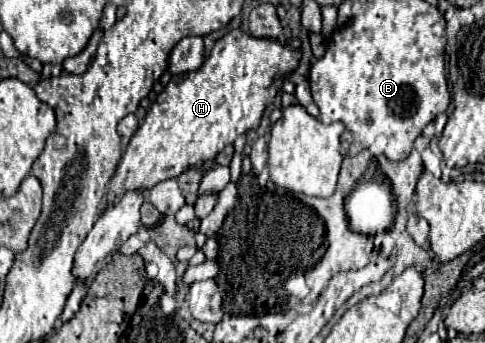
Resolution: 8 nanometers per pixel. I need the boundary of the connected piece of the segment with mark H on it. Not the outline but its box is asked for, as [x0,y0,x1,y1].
[106,29,300,203]

